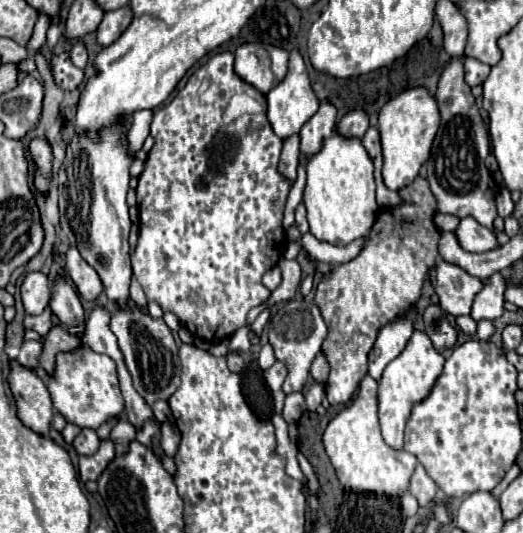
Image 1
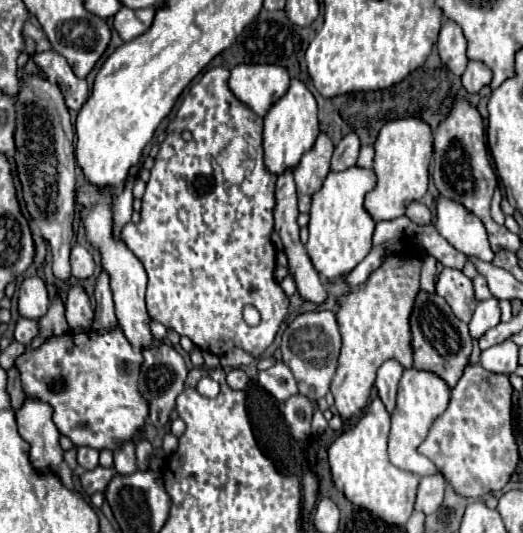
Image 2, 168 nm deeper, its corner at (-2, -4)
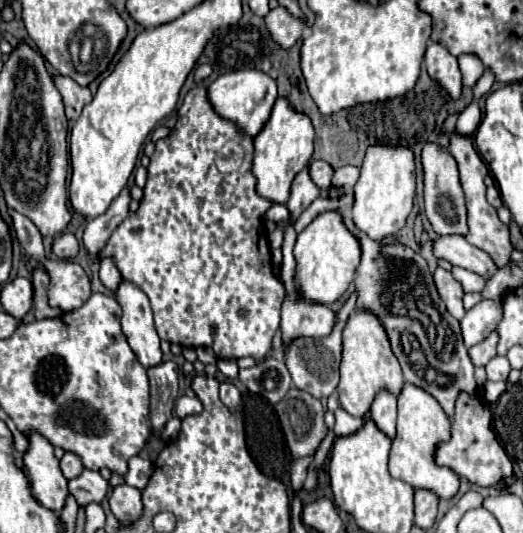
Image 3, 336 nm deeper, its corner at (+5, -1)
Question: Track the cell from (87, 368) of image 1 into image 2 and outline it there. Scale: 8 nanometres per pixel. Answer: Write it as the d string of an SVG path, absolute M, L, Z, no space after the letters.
M113 330L107 334L79 332L65 336L55 336L39 346L39 350L27 350L23 356L15 360L15 366L21 372L23 390L27 396L37 396L41 402L49 402L53 406L53 422L61 434L69 436L75 446L91 446L95 450L115 450L125 440L139 438L139 432L147 418L147 402L143 402L137 390L139 362L143 356L131 348L131 344L121 336L121 330Z

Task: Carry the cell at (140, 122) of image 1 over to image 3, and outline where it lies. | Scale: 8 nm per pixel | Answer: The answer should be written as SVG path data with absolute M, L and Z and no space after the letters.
M102 259L102 261L100 261L100 281L102 281L112 293L116 293L116 289L120 287L122 277L120 277L120 271L116 271L112 259Z

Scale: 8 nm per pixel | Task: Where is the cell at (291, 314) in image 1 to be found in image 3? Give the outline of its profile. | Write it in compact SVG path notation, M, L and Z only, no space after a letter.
M352 295L338 311L340 323L336 323L336 331L332 331L332 335L328 335L328 339L296 339L296 343L292 343L292 347L288 347L286 365L288 365L292 383L296 389L308 391L316 399L330 397L336 391L338 381L340 381L340 361L342 361L342 329L344 329L344 323L348 321L350 313L354 311L354 305L356 305L356 295Z

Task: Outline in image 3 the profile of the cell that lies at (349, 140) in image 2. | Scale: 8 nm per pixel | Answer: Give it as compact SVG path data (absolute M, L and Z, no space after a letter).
M310 161L308 169L310 169L310 179L316 183L316 187L320 187L322 193L326 193L328 187L330 187L334 169L324 161Z

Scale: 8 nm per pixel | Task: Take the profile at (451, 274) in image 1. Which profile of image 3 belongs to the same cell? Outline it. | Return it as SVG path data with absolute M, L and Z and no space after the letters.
M440 267L434 271L434 283L436 283L436 287L438 287L440 299L444 301L448 313L450 313L454 319L462 319L466 311L464 311L464 307L462 307L462 295L464 295L464 291L462 291L460 283L452 277L450 271L440 269Z

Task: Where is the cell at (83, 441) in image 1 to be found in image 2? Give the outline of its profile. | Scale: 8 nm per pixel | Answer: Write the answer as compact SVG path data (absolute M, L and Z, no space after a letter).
M79 446L77 448L77 464L83 466L85 470L93 470L95 466L99 466L99 452L89 446Z

